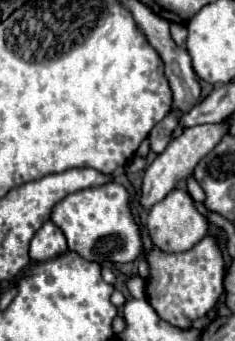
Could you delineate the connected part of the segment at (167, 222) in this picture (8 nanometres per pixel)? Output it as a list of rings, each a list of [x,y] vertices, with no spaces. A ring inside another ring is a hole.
[[[175,188],[171,190],[161,202],[157,202],[147,216],[147,228],[151,234],[151,240],[157,248],[163,252],[185,252],[193,248],[209,230],[207,218],[197,210],[191,194],[187,190]]]

